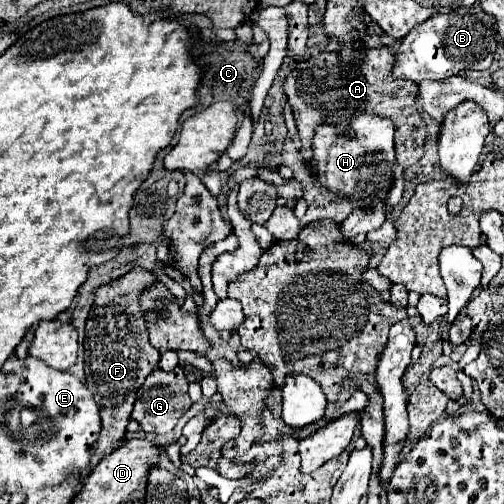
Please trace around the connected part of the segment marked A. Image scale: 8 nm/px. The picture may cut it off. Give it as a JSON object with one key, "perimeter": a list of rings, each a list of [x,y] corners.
{"perimeter":[[[372,48],[366,50],[366,58],[360,64],[342,62],[336,58],[334,52],[324,52],[318,58],[310,58],[300,62],[296,70],[286,78],[284,90],[288,96],[288,104],[292,106],[298,134],[300,134],[300,156],[310,174],[314,166],[310,166],[312,154],[312,138],[314,130],[320,124],[340,126],[342,134],[348,136],[350,118],[356,112],[368,112],[386,116],[394,124],[394,148],[396,148],[396,164],[400,168],[412,168],[424,156],[424,142],[426,142],[426,122],[422,120],[416,108],[418,84],[416,82],[402,82],[390,74],[390,66],[394,66],[394,48]]]}

